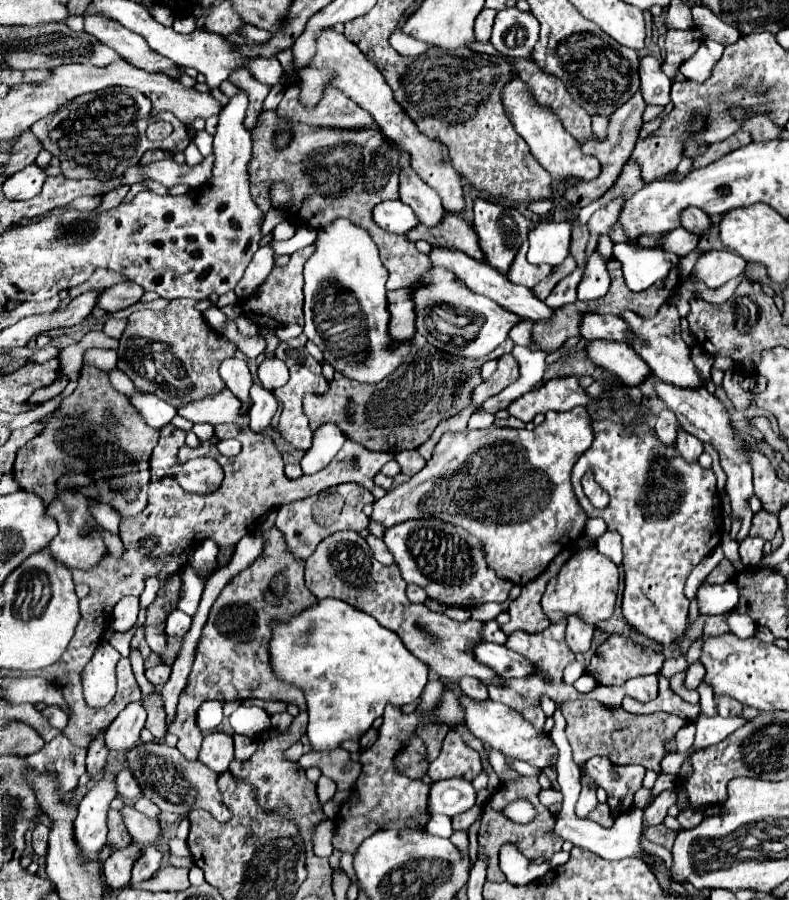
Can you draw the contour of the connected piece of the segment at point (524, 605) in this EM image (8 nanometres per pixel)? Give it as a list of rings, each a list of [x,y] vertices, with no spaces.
[[[562,550],[562,554],[558,554],[550,562],[550,566],[546,568],[546,572],[542,576],[538,576],[534,582],[528,582],[526,586],[522,586],[520,596],[508,606],[508,614],[512,620],[508,624],[500,624],[500,630],[504,634],[512,634],[516,630],[536,634],[550,626],[550,620],[546,618],[546,614],[540,606],[540,598],[546,590],[546,582],[550,578],[554,578],[554,574],[558,574],[558,570],[562,568],[562,564],[568,558],[570,558],[570,550]]]

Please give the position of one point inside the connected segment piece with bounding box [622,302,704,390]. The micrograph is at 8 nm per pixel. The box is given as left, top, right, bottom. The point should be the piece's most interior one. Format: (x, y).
(659, 342)

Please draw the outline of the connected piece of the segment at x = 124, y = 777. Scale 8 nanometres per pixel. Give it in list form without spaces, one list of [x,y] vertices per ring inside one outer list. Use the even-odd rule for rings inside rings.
[[[124,768],[118,774],[118,794],[128,802],[136,800],[138,794],[140,794],[140,786],[138,786],[138,782],[134,782],[134,776],[130,774],[130,768]]]

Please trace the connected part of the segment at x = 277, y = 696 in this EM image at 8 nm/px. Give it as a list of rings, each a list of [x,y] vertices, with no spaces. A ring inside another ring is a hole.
[[[272,526],[270,530],[262,530],[262,538],[264,538],[262,554],[224,586],[218,600],[210,608],[208,622],[202,630],[202,638],[196,648],[196,658],[188,684],[180,694],[176,720],[168,728],[168,732],[174,732],[178,736],[176,748],[188,760],[196,760],[196,752],[200,752],[200,744],[204,738],[200,728],[196,726],[196,712],[200,704],[206,700],[224,700],[220,682],[216,680],[250,680],[250,698],[280,700],[286,704],[296,702],[300,710],[306,708],[306,698],[302,690],[298,690],[298,686],[290,686],[288,682],[274,678],[274,670],[270,666],[270,650],[268,650],[272,634],[270,622],[280,622],[282,618],[294,618],[294,614],[300,614],[302,610],[306,610],[306,606],[314,606],[314,602],[318,600],[304,584],[304,562],[296,560],[290,554],[290,550],[286,550],[282,532]],[[278,572],[286,576],[288,588],[286,596],[280,598],[280,606],[270,606],[264,600],[264,590],[268,590],[272,576]]]

